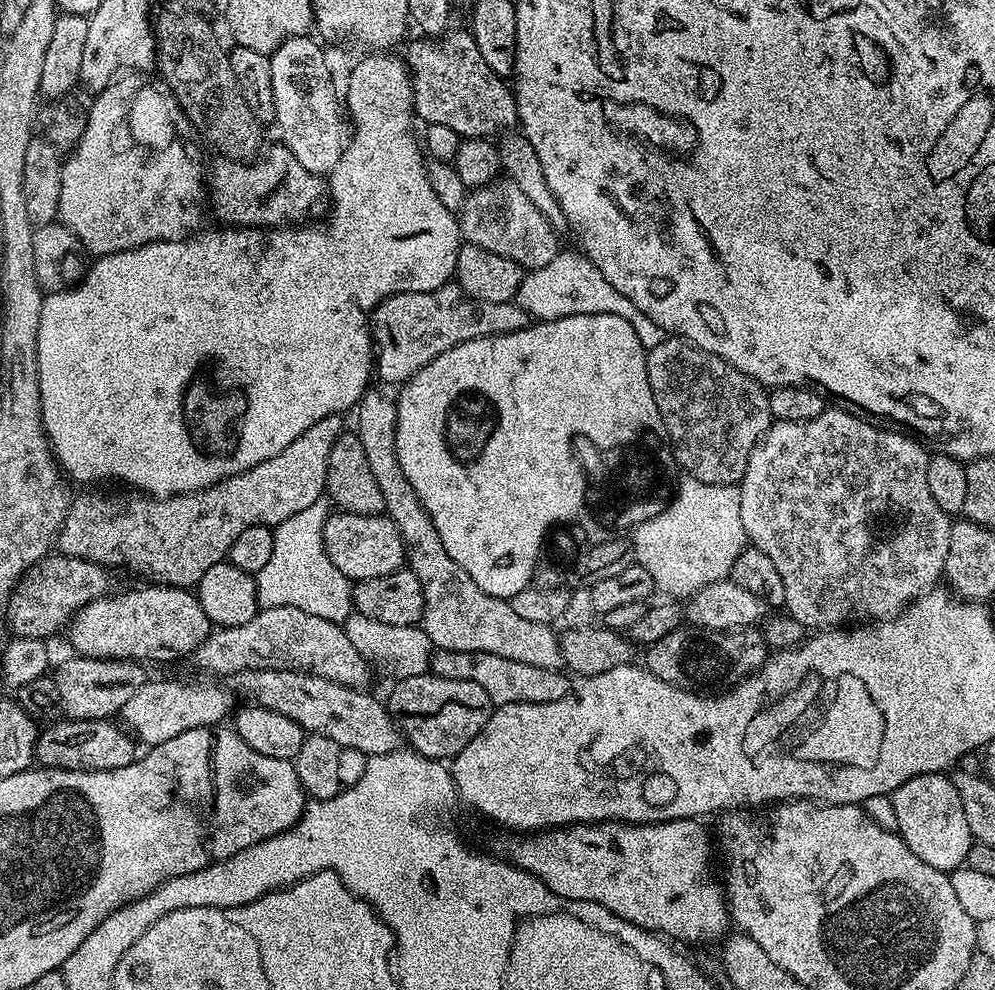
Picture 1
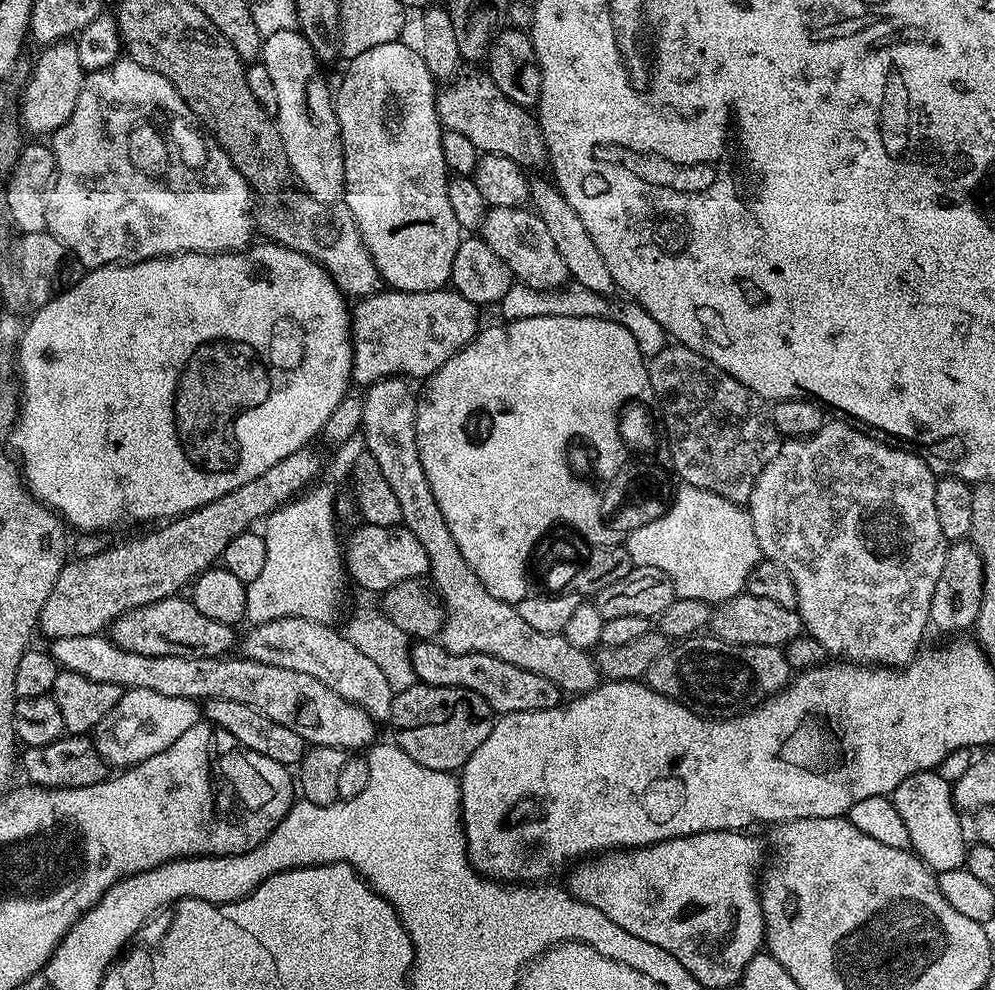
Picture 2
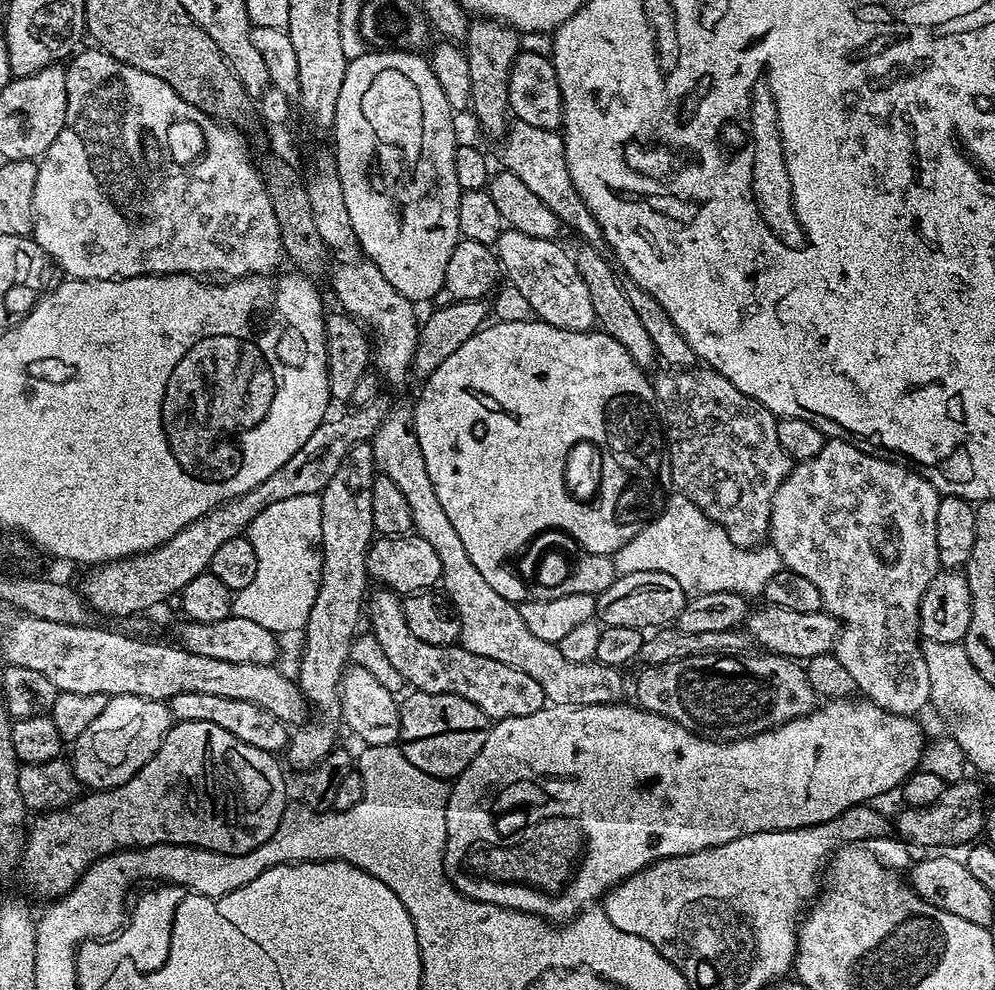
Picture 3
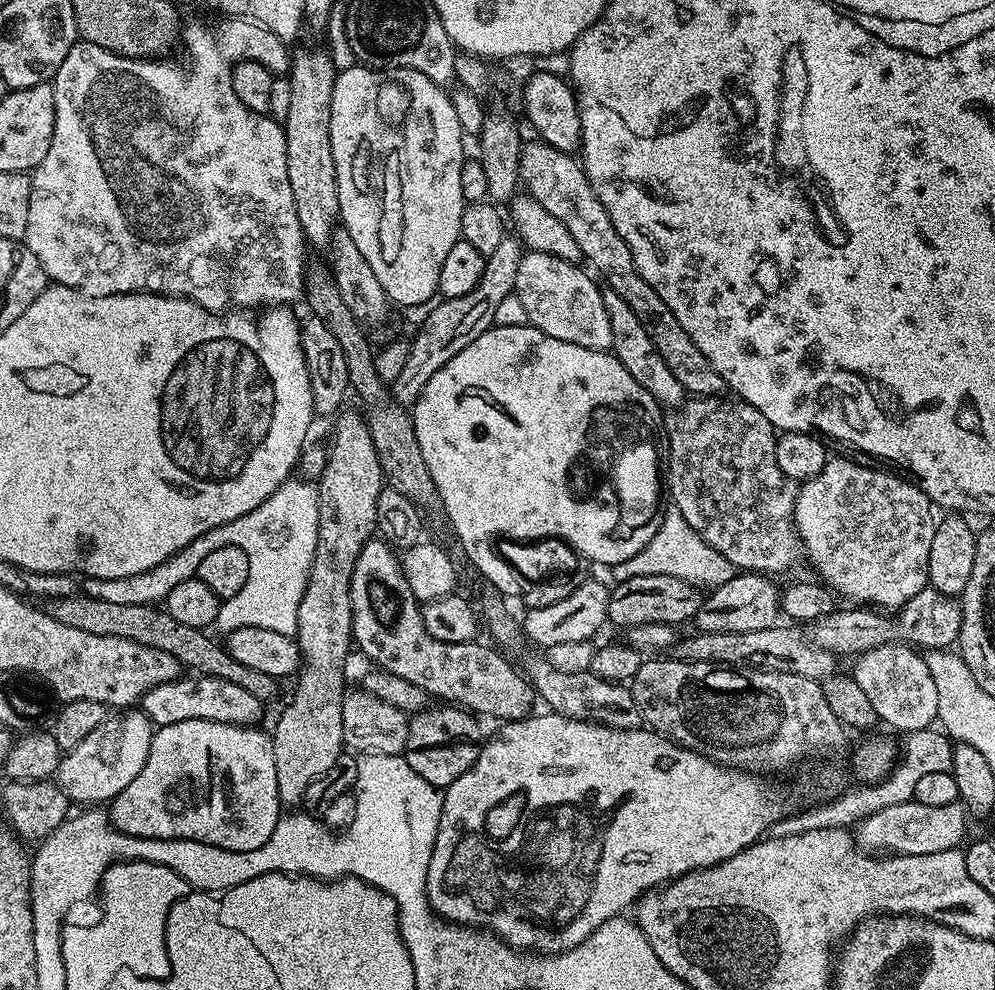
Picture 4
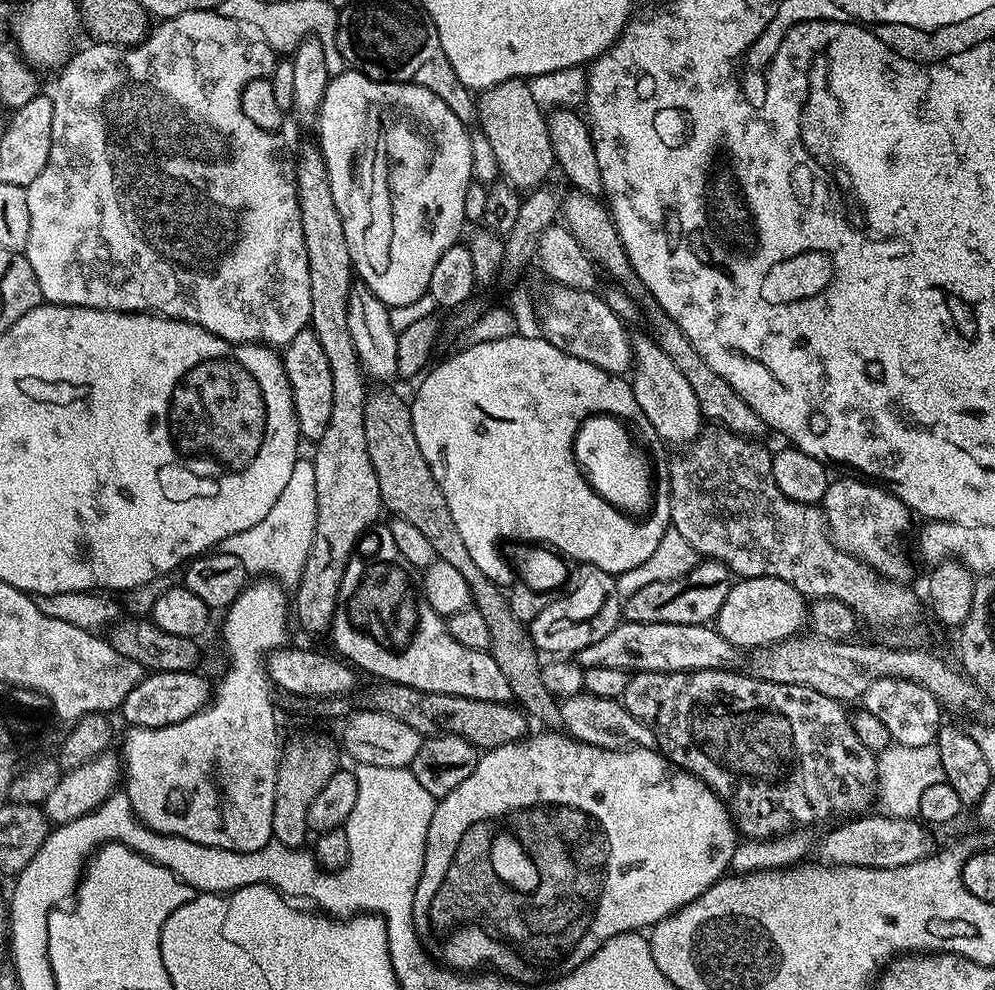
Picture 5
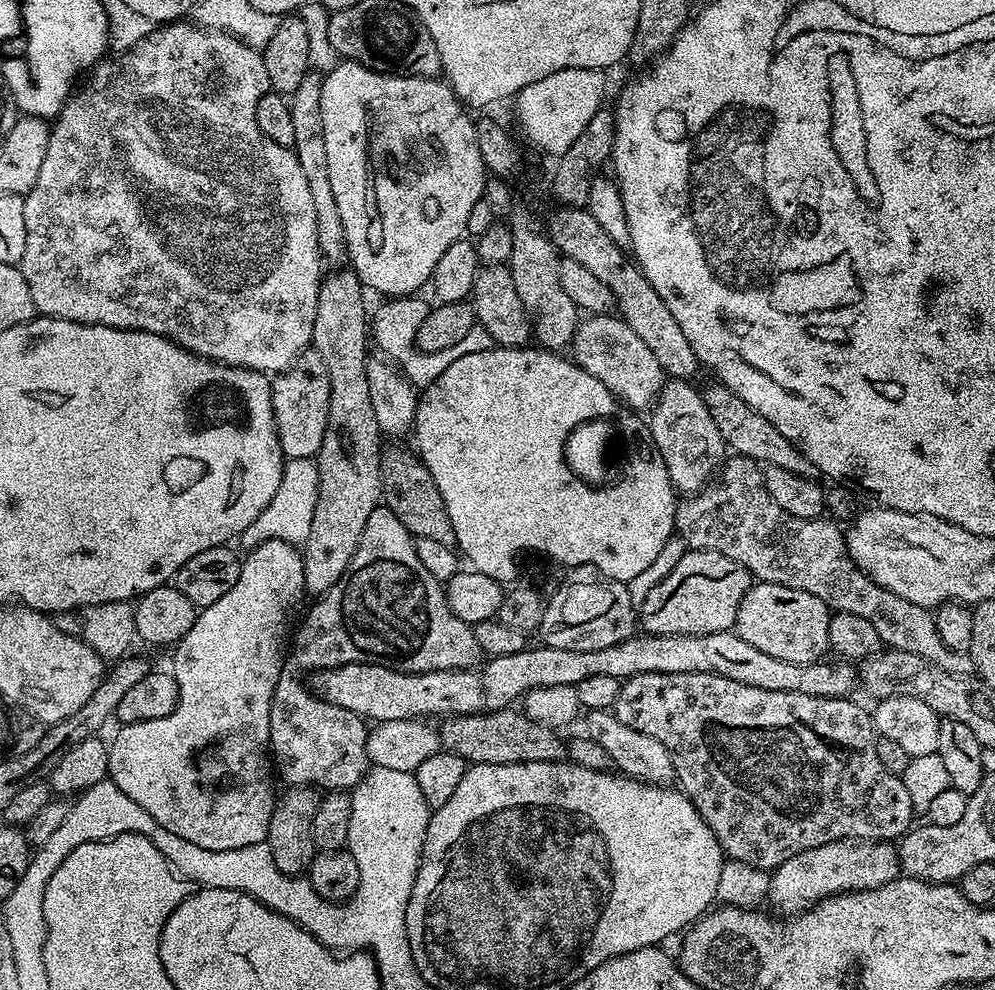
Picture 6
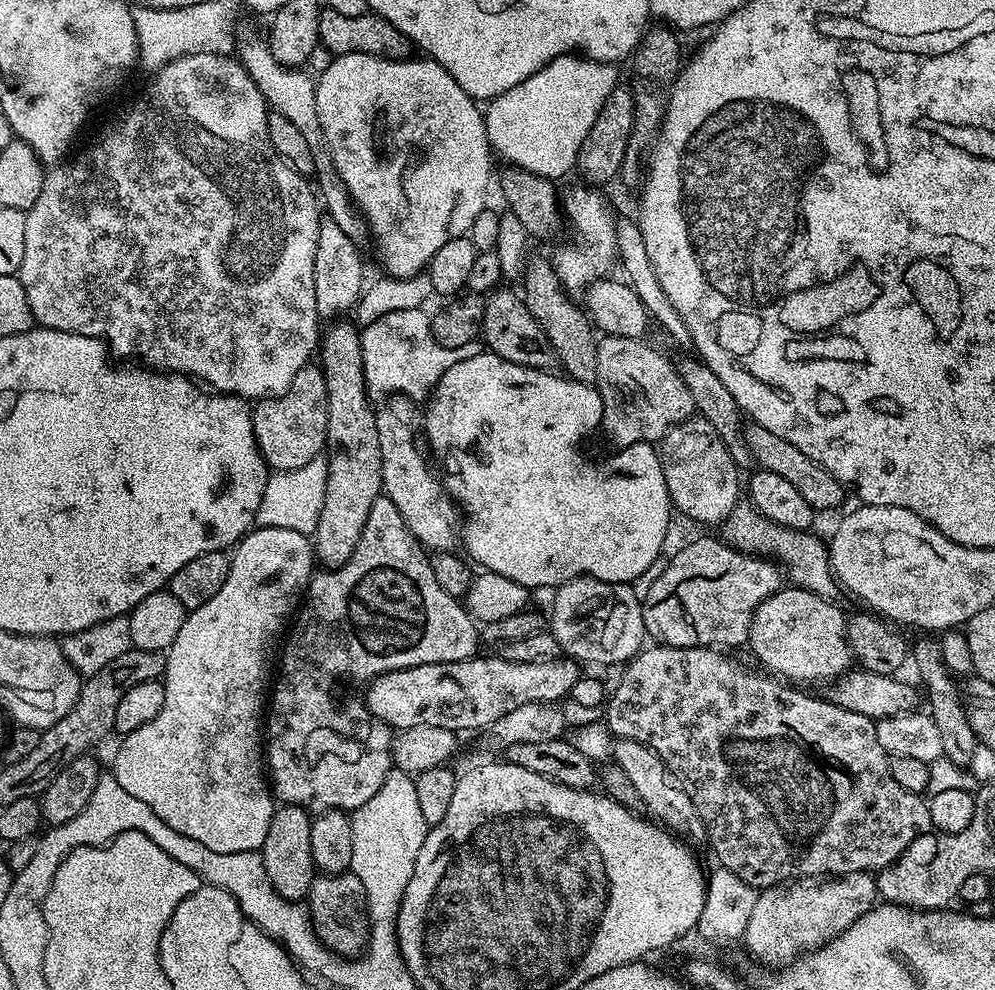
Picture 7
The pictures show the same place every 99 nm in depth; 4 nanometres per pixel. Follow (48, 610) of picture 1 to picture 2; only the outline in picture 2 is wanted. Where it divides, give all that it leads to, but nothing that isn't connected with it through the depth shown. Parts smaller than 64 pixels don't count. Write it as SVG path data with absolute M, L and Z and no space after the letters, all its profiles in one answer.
M309 446L294 450L294 454L282 458L282 462L274 462L274 466L270 466L266 474L254 478L254 482L246 482L246 486L238 486L238 490L195 508L185 516L161 523L157 527L160 529L149 536L140 536L113 548L101 547L93 556L69 559L40 611L39 635L48 636L49 641L95 636L103 633L123 612L187 589L196 577L223 557L226 546L230 546L230 538L238 538L238 534L249 531L255 520L263 521L275 508L295 499L321 479L324 460L314 449Z

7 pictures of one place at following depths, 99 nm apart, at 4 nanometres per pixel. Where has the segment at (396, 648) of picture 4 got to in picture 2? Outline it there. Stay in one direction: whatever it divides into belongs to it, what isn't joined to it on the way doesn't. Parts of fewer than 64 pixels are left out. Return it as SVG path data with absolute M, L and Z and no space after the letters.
M421 640L411 645L411 655L414 674L419 683L474 690L474 694L486 698L496 714L550 710L562 702L561 690L554 686L554 682L550 682L550 678L542 678L542 674L530 674L530 670L510 666L510 662L502 662L502 658L490 658L490 654L450 654L450 650L438 642Z

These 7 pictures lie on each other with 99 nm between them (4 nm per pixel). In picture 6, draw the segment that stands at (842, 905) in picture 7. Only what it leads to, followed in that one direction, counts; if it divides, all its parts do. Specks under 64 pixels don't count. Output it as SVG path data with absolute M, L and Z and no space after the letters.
M835 840L802 850L802 854L794 854L794 858L786 858L786 862L779 864L771 873L766 900L777 908L777 913L795 914L837 892L877 888L897 879L897 876L898 848L895 843L886 840Z

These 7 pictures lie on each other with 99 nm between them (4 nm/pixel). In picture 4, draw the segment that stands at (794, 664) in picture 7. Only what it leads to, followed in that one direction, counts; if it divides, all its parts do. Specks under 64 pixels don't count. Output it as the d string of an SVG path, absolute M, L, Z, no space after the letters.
M744 572L743 574L733 574L730 582L722 586L711 589L701 599L700 609L694 617L695 627L702 632L750 632L752 630L766 630L777 623L776 616L781 615L780 592L771 584L769 577L755 572Z

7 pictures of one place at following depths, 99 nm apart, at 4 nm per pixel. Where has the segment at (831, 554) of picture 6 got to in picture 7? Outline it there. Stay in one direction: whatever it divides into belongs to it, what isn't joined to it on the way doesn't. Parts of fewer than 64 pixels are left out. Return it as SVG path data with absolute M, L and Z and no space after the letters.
M741 502L736 505L730 515L719 525L719 535L725 544L737 548L739 552L751 552L754 556L771 558L782 565L793 585L805 588L822 598L832 600L841 595L842 589L836 583L836 575L832 573L832 563L828 557L828 544L812 536L811 531L799 532L786 526L778 526L778 522L770 522L751 502Z

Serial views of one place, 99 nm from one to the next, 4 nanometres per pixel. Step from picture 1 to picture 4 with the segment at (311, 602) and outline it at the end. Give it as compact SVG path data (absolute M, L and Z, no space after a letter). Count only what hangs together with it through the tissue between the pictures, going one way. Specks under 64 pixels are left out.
M289 478L266 498L254 510L247 512L242 518L238 518L229 524L218 526L190 542L182 550L178 550L166 562L146 570L142 574L130 574L130 578L94 578L85 576L79 582L79 591L90 598L98 598L102 602L115 602L126 606L138 606L139 604L159 605L167 601L170 590L174 586L193 579L196 575L198 562L210 550L222 546L238 546L242 554L246 554L250 562L250 578L246 578L246 586L234 594L234 598L223 601L218 610L218 618L214 625L215 631L227 634L238 630L242 626L262 626L262 630L278 630L278 634L286 634L295 637L298 626L298 606L302 602L302 594L306 590L306 582L310 574L310 566L314 562L314 550L318 546L318 502L320 501L320 490L315 483L307 482L302 478Z

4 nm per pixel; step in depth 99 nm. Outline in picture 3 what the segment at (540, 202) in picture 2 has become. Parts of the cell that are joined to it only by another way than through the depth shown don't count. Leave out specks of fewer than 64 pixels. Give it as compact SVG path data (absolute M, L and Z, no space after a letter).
M580 247L577 252L574 252L576 269L578 274L582 274L582 282L586 282L586 290L590 293L590 302L594 302L596 324L606 334L610 334L610 338L622 342L622 346L626 346L630 358L634 358L634 362L638 362L640 368L651 369L651 364L657 363L658 360L654 342L650 342L650 334L646 334L646 330L638 318L638 313L635 312L634 306L630 306L630 298L626 298L621 277L614 267L613 261L601 249Z

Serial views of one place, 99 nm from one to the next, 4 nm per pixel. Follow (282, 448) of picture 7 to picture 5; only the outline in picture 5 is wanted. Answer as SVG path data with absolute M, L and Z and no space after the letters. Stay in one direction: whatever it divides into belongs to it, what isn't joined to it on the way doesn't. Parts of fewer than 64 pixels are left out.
M311 327L304 328L290 343L283 345L282 359L288 385L292 387L292 401L301 437L305 441L318 442L330 422L330 410L334 410L334 378L330 376L330 362L322 342L318 342Z

